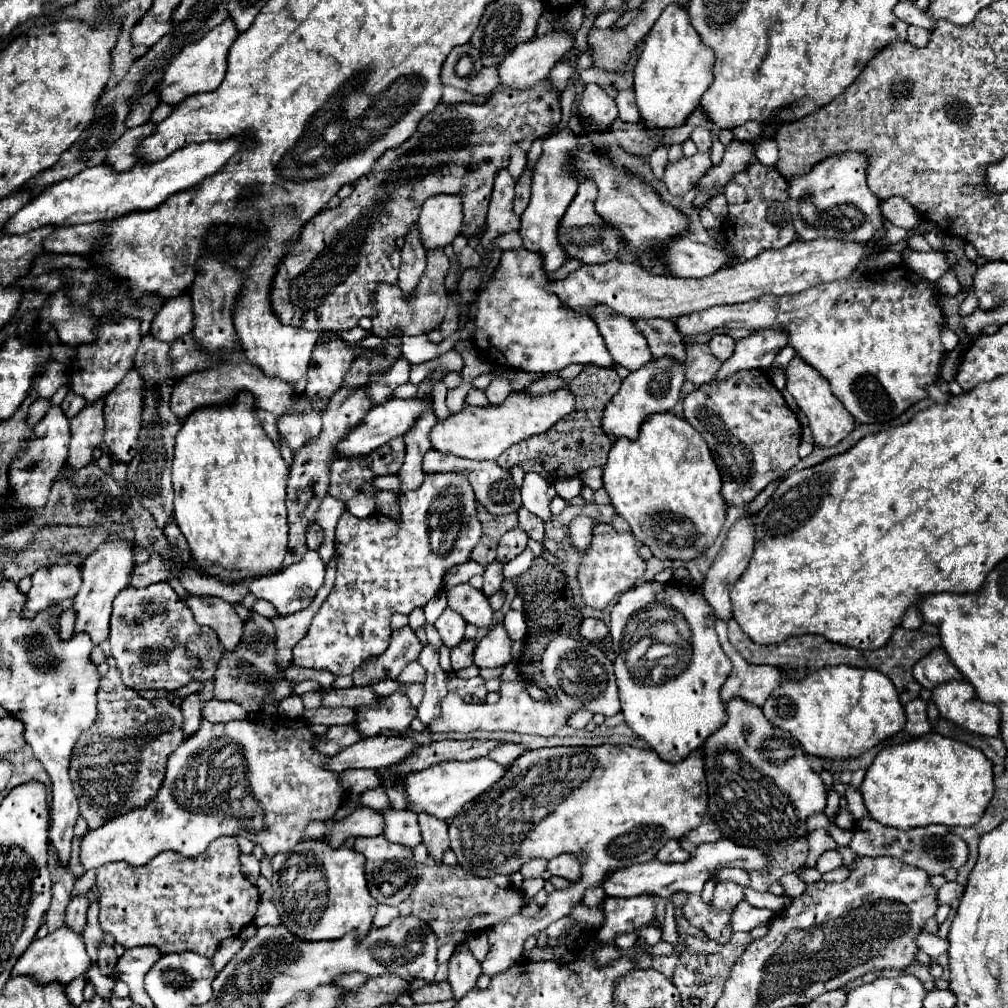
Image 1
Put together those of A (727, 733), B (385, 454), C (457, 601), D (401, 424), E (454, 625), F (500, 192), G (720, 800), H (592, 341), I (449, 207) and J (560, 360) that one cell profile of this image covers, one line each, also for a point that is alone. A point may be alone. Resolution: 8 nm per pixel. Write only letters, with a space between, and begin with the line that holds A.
A G
B
C
D
E
F
H J
I

